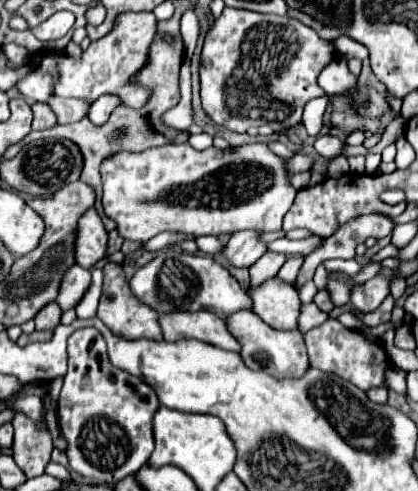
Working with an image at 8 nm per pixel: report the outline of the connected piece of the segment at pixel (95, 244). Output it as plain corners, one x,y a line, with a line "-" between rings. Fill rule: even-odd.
96,209
86,211
78,223
76,261
84,269
92,269
108,253
108,231
102,225

